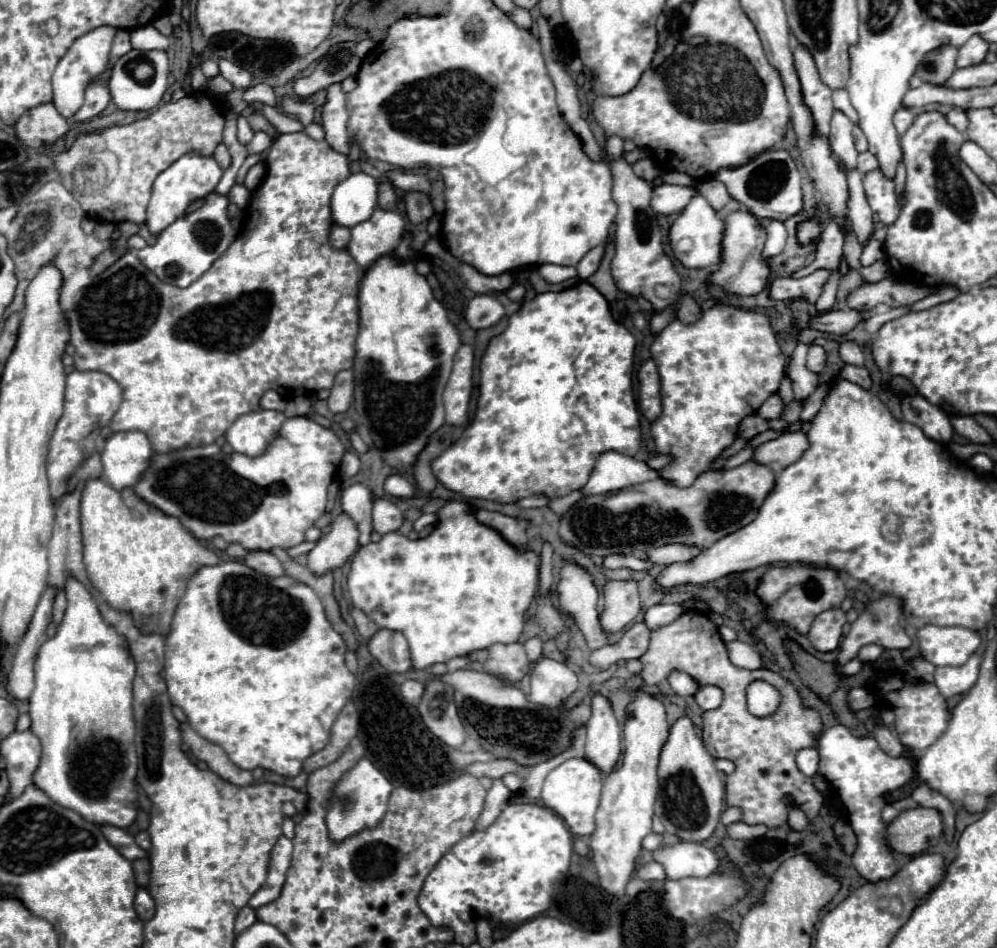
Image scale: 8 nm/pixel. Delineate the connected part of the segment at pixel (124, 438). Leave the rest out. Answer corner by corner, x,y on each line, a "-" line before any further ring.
119,431
105,439
101,451
103,479
115,487
133,487
151,459
151,443
141,431

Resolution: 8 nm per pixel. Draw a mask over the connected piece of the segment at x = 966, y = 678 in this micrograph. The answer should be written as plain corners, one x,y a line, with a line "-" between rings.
975,653
971,659
961,667
937,667
935,669
935,685
939,687
943,697
963,695
971,689
971,683
979,677
979,663
981,657

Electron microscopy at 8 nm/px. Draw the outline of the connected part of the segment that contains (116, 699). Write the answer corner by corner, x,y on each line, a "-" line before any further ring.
67,575
65,577
65,587
63,587
65,595
67,595
67,609
63,615
63,621
57,625
57,633
55,637
47,639
41,649
39,655
35,659
35,689
33,695
29,697
29,717
31,717
31,731
41,739
43,745
43,755
41,755
41,763
33,775
33,783
53,801
59,803
61,807
73,809
77,811
83,819
87,819
89,823
97,823
97,825
113,825
113,827
121,827
127,829
135,817
137,817
137,798
138,793
135,787
135,775
137,775
137,751
135,751
135,717
131,711
131,679
135,677
135,663
131,663
131,653
127,651
127,641
123,639
123,635
119,635
109,623
103,621
97,603
93,599
93,595
89,593
89,589
79,583
75,577

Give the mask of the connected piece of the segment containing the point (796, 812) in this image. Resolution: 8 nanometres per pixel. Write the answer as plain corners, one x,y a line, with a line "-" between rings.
789,801
789,827
795,829
795,831
803,831
807,825
809,825
809,819
807,815
803,813
801,807
797,807
793,801

